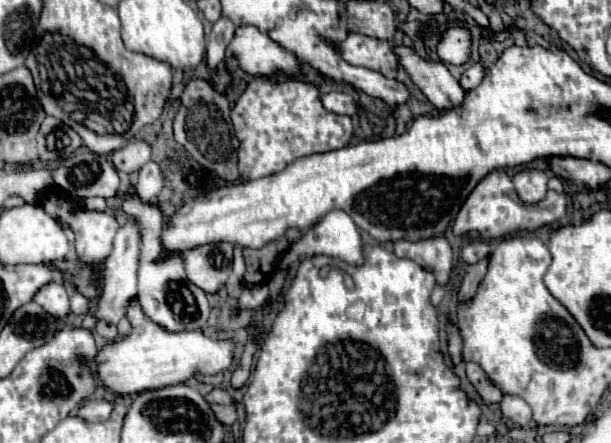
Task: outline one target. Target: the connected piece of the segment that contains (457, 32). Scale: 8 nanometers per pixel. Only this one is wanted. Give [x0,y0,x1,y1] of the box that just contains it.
[437,27,473,67]

